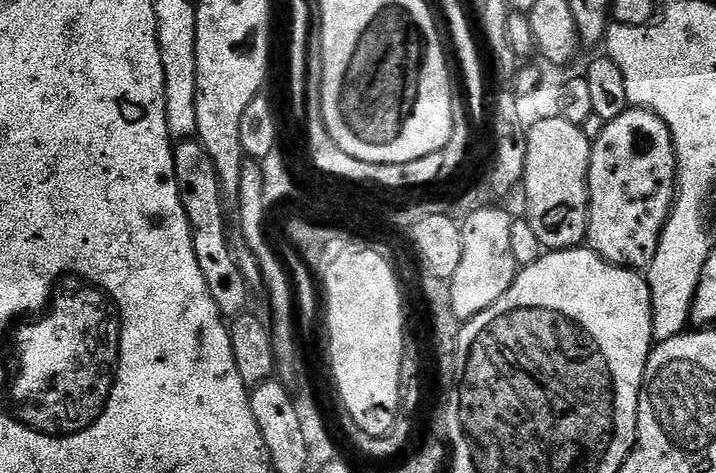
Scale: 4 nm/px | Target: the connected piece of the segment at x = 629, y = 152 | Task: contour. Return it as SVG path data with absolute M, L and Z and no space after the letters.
M629 106L618 118L607 121L592 140L592 153L588 167L588 235L587 247L616 264L619 268L646 270L654 262L658 242L672 213L672 200L676 196L676 151L670 130L658 114L649 108Z

